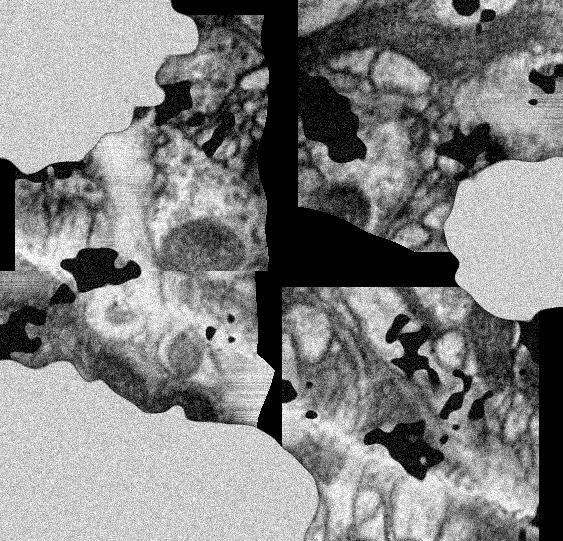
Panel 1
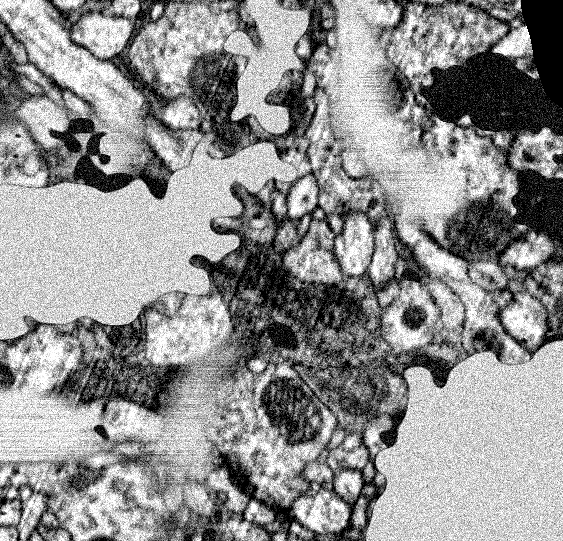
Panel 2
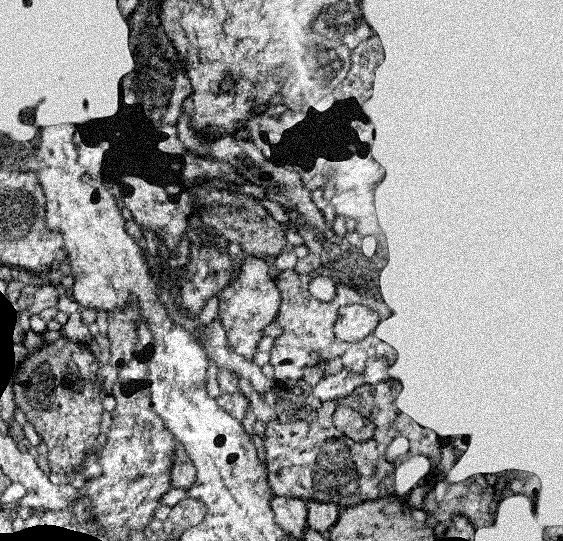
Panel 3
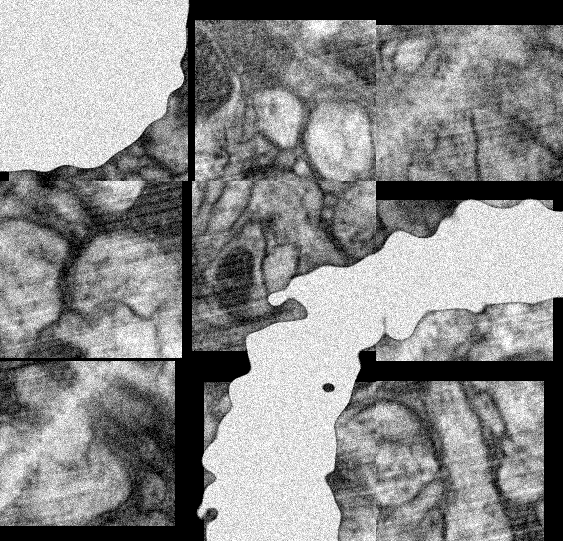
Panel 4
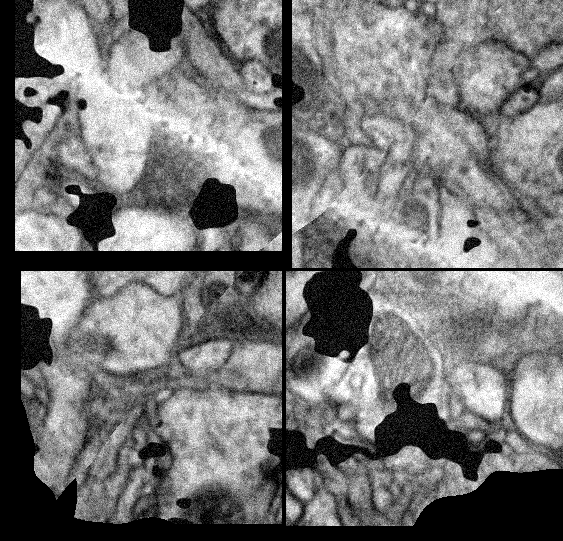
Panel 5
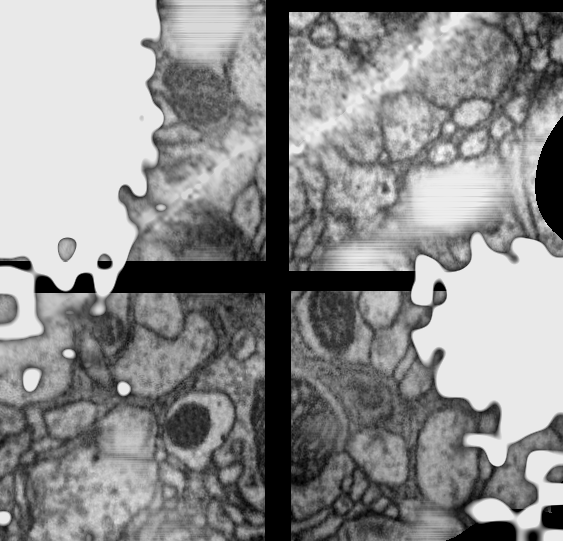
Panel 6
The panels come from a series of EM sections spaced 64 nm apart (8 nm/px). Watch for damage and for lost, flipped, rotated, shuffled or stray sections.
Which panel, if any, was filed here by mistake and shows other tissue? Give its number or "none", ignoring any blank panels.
3

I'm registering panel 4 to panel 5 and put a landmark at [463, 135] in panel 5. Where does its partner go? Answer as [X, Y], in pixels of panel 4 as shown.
[297, 189]

